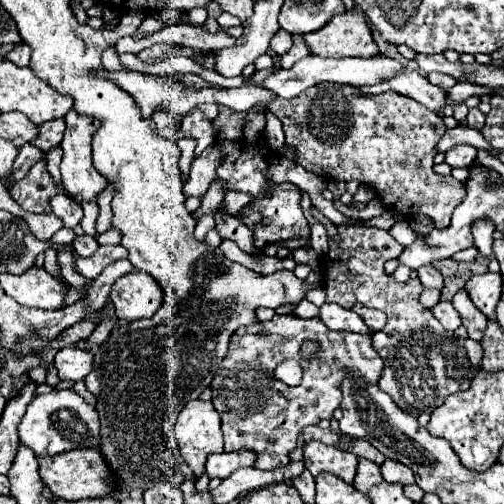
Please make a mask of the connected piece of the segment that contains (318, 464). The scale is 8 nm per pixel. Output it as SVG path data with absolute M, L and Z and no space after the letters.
M321 442L303 444L303 462L313 476L321 472L331 472L351 484L357 474L357 460L359 458L355 454L343 452L337 446L327 446Z

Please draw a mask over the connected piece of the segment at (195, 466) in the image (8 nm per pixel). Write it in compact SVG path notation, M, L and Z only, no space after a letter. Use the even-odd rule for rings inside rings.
M187 402L177 418L175 436L181 456L193 470L195 478L205 472L205 460L211 452L223 452L221 420L211 402Z

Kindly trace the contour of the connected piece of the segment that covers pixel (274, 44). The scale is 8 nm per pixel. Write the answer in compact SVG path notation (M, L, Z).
M279 30L277 34L275 34L275 38L271 40L271 48L281 56L281 54L285 54L285 52L289 52L289 48L291 48L291 34L287 34L285 30Z

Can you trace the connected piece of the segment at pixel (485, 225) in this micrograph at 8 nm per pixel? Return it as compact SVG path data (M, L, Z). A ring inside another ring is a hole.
M479 218L473 222L471 226L471 234L475 238L477 248L481 250L483 256L491 256L491 244L493 244L493 232L495 232L495 224L489 218Z

